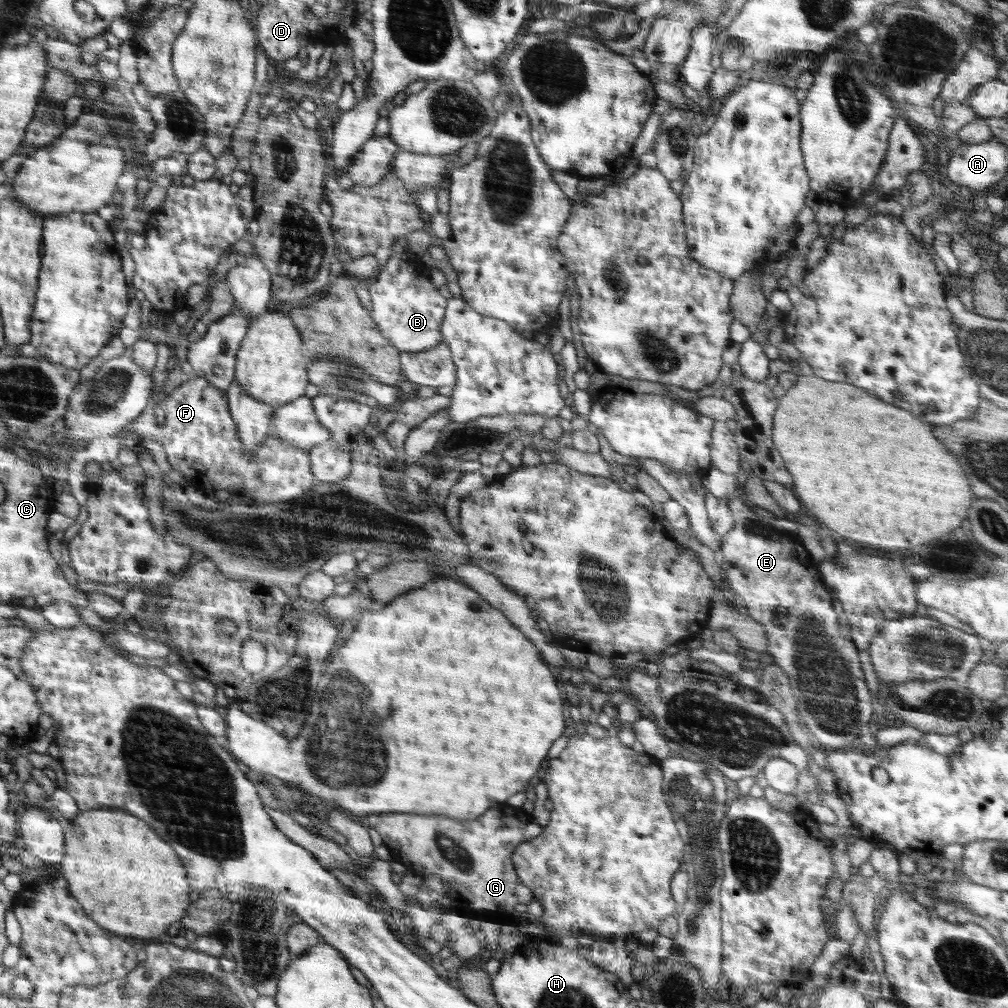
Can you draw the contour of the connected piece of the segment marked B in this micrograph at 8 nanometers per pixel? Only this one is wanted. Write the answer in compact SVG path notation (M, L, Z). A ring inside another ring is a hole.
M409 250L401 253L394 252L384 265L384 269L379 270L376 281L368 284L367 288L372 300L371 312L373 322L377 324L377 329L393 345L402 352L416 353L434 349L441 337L442 320L445 318L445 309L448 305L447 299L440 295L439 289L432 284L430 278L430 267L418 260L414 253Z

